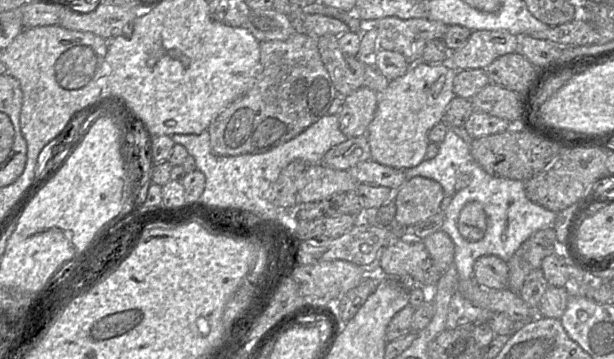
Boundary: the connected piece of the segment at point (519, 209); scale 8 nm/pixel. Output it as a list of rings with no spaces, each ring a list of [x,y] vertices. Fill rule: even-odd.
[[[450,128],[439,144],[436,157],[424,159],[419,165],[405,170],[406,180],[416,176],[437,181],[442,186],[444,196],[450,197],[441,230],[447,233],[454,243],[454,266],[459,280],[473,278],[474,263],[481,256],[495,255],[508,262],[531,234],[544,227],[552,226],[557,216],[556,212],[532,202],[526,196],[525,181],[496,178],[487,174],[472,158],[470,145]],[[470,202],[480,203],[487,218],[485,235],[476,242],[466,240],[458,230],[460,212]]]

